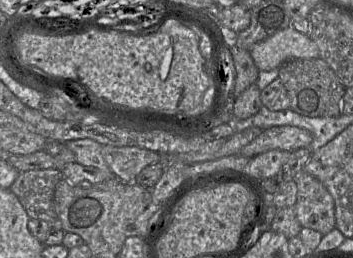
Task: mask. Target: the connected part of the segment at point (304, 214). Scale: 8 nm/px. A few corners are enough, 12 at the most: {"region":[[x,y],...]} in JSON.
{"region":[[300,172],[296,217],[325,235],[336,228],[334,199],[314,176]]}

